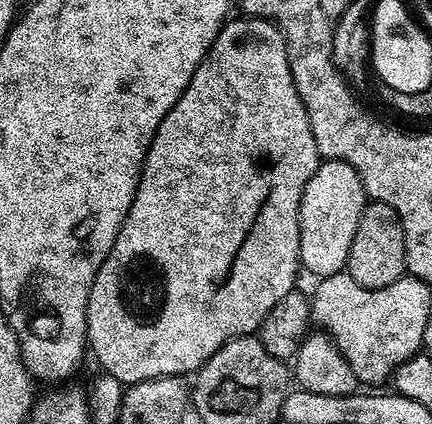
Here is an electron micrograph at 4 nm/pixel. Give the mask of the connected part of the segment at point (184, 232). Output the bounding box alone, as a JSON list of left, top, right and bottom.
[85,18,319,386]

